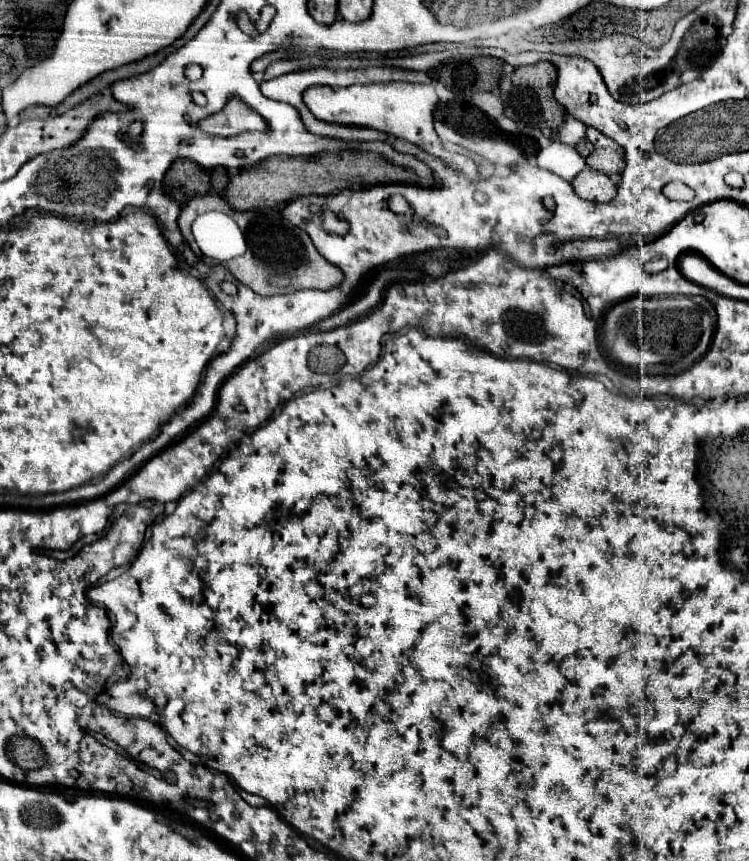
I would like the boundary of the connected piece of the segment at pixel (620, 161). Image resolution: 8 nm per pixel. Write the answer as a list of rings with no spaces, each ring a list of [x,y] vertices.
[[[598,148],[586,158],[586,166],[612,176],[624,170],[624,158],[612,148]]]

